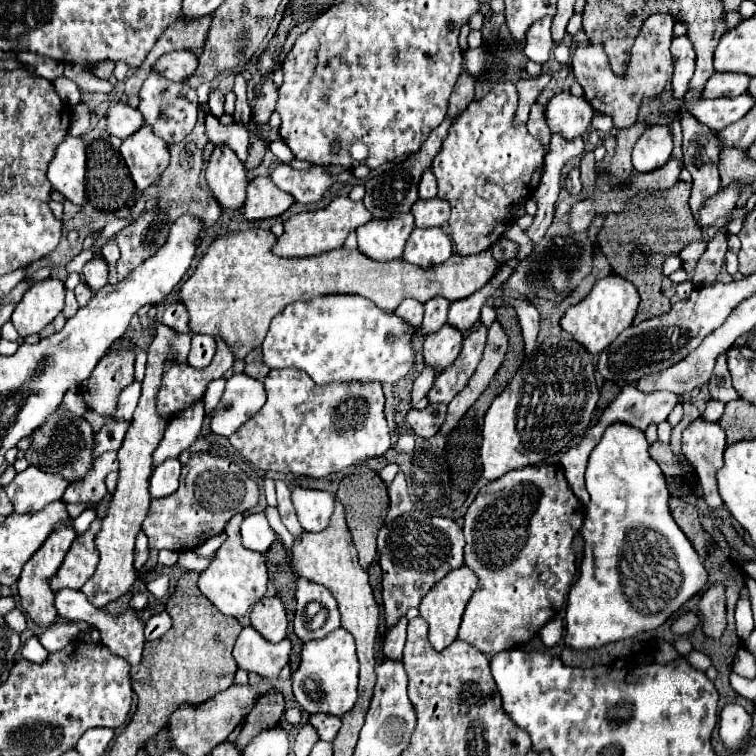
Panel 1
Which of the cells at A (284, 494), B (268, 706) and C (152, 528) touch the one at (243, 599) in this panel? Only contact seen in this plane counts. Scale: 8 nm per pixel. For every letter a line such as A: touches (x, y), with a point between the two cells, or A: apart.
A: apart
B: apart
C: touches (230, 518)

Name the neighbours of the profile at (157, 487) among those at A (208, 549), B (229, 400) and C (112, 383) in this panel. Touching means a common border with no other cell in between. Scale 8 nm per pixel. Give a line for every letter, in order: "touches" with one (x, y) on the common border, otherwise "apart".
A: apart
B: apart
C: apart

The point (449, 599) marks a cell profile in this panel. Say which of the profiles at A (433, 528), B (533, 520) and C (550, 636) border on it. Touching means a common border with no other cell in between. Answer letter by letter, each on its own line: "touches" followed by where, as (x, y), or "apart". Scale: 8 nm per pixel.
A: touches (438, 580)
B: touches (470, 597)
C: apart

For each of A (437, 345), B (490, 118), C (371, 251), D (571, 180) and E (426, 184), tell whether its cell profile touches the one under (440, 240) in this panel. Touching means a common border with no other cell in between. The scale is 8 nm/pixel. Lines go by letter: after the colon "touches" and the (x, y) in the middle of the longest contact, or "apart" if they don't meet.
A: apart
B: touches (453, 243)
C: touches (406, 241)
D: apart
E: apart

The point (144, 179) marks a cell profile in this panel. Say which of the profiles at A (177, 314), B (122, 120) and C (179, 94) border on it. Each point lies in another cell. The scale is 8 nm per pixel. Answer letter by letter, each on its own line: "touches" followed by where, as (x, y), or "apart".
A: apart
B: touches (132, 133)
C: touches (155, 133)

